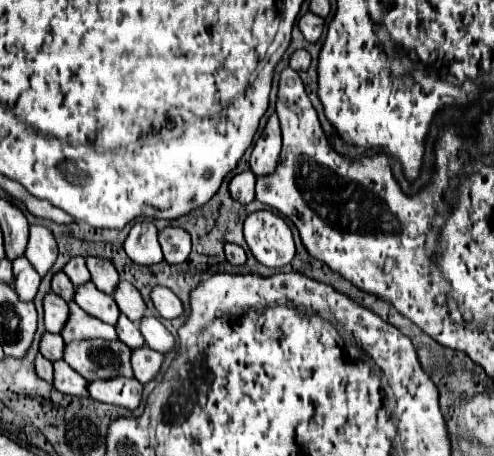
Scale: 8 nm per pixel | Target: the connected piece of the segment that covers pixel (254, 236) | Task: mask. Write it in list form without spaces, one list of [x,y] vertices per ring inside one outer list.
[[[272,211],[250,213],[244,221],[244,239],[252,255],[266,267],[280,269],[294,257],[294,239],[286,221]]]

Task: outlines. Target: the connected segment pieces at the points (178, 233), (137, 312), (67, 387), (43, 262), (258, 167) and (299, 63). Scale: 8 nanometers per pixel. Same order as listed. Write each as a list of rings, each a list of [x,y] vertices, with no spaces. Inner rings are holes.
[[[166,227],[160,231],[160,245],[168,263],[182,263],[190,255],[190,233],[182,227]]]
[[[120,279],[118,285],[116,285],[116,289],[114,289],[114,293],[112,293],[112,297],[114,297],[118,309],[120,309],[130,321],[138,323],[140,317],[146,315],[146,305],[144,305],[138,289],[136,289],[132,283]]]
[[[62,359],[54,361],[54,381],[52,385],[68,395],[88,395],[86,391],[86,379],[80,379],[80,375],[76,375],[76,371],[72,371],[72,367],[68,367]]]
[[[30,225],[30,239],[24,255],[32,263],[32,267],[38,271],[38,275],[44,277],[58,257],[58,247],[52,231],[44,225]]]
[[[272,113],[260,139],[256,141],[254,149],[252,149],[252,157],[250,157],[250,169],[256,175],[268,175],[274,171],[278,155],[280,155],[280,123],[278,123],[278,115]]]
[[[300,49],[300,51],[292,53],[288,65],[290,65],[294,71],[306,71],[306,69],[310,67],[310,59],[312,59],[310,53],[308,53],[306,49]]]

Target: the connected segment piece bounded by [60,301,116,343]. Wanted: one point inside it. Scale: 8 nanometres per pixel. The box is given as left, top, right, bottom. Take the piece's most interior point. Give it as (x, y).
(80, 325)

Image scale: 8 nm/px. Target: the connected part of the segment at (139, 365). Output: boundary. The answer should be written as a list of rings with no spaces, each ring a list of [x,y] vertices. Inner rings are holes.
[[[146,345],[132,349],[130,363],[132,363],[134,377],[136,377],[140,383],[148,383],[150,379],[154,379],[154,377],[158,375],[160,365],[162,365],[162,359],[164,359],[162,353],[156,353],[154,349],[150,349],[150,347],[146,347]]]

